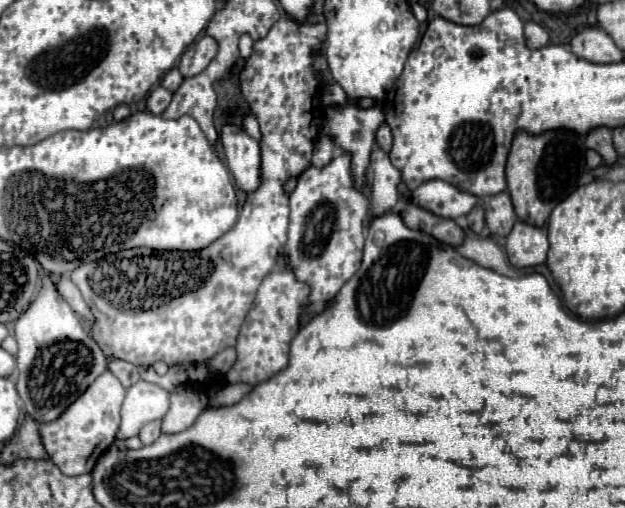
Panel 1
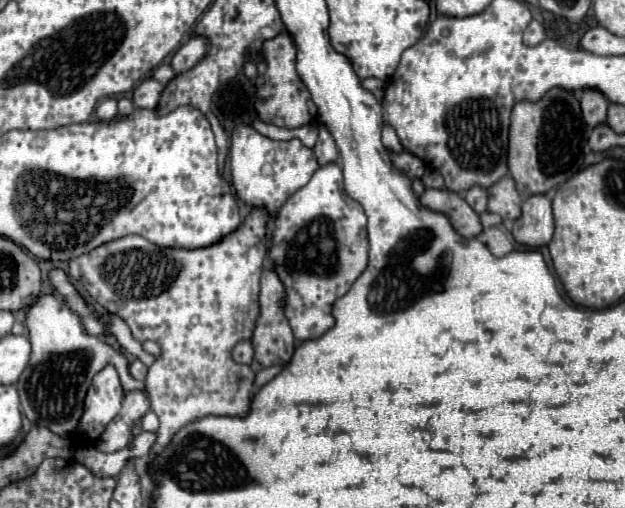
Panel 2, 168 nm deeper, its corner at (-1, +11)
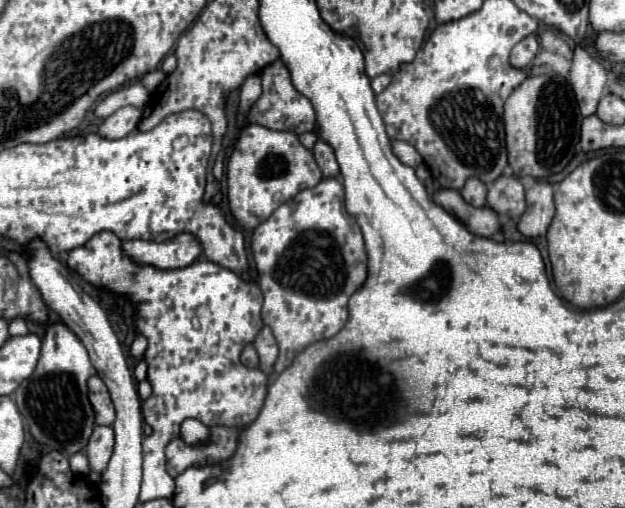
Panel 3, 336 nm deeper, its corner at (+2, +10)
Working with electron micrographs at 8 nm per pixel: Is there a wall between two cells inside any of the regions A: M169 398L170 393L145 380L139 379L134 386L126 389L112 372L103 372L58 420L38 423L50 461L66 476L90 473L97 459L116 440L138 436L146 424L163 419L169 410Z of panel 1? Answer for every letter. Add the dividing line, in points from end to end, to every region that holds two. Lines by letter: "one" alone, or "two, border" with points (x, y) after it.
A: two, border (126, 389), (119, 410), (120, 420), (115, 432), (116, 439)

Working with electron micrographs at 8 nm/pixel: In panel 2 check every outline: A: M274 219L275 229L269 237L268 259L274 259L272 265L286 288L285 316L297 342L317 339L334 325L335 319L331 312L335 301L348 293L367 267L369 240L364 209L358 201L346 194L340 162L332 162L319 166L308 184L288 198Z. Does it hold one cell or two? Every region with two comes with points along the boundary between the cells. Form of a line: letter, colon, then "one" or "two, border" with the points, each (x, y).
A: one

